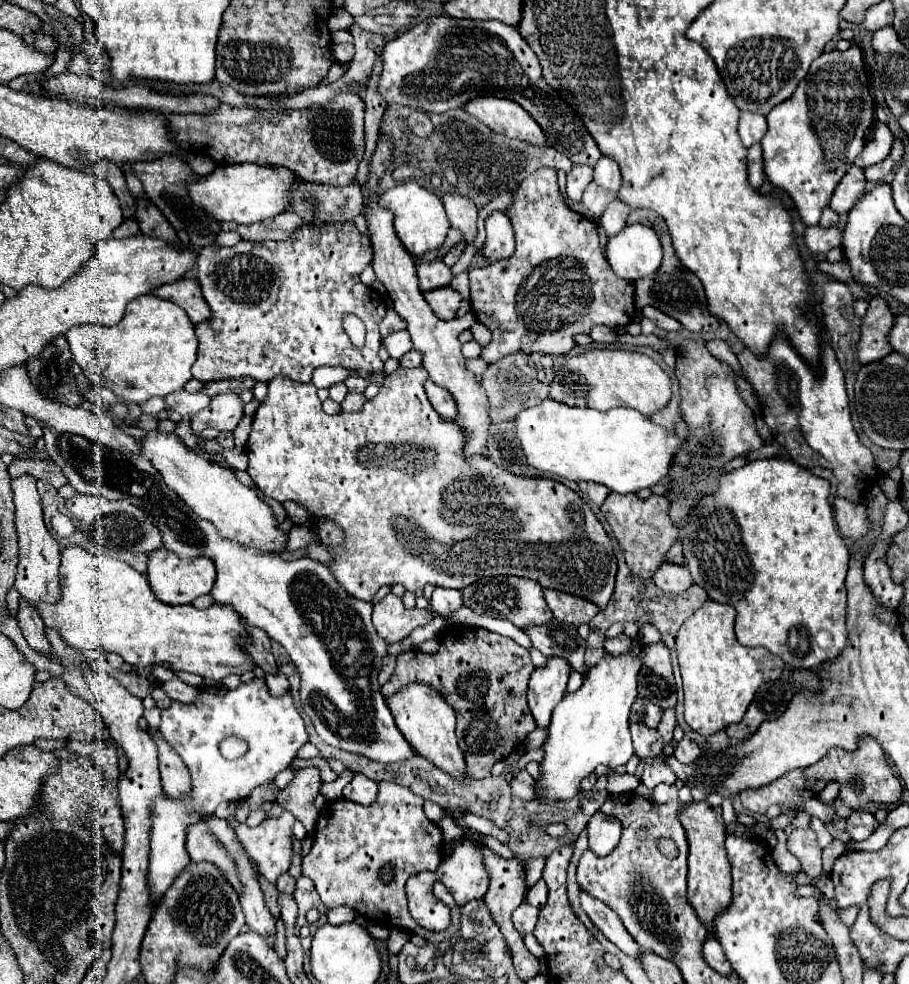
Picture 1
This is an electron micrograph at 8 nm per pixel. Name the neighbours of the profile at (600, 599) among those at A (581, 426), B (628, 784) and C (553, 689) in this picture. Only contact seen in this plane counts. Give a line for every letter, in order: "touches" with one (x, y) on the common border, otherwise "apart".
A: touches (552, 478)
B: apart
C: apart

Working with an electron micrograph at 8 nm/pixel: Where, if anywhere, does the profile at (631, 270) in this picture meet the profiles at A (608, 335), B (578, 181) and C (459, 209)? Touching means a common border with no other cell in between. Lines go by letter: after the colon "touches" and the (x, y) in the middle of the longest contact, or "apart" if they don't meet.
A: apart
B: apart
C: apart

